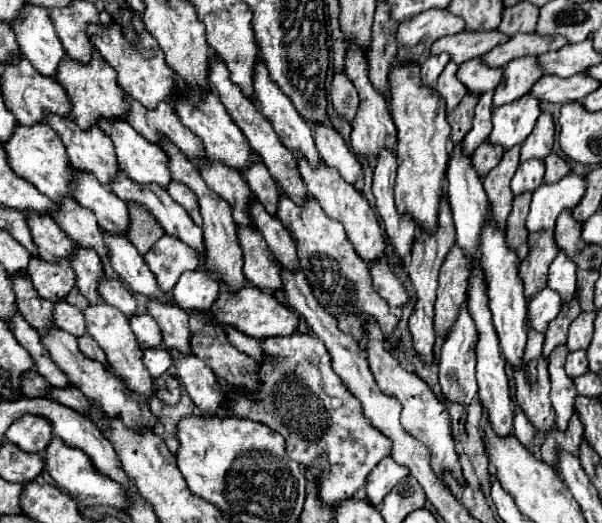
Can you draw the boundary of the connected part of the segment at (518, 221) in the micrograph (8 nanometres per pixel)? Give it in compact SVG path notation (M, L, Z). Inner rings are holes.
M524 193L512 201L512 211L508 215L506 223L506 245L518 255L518 261L522 261L528 253L526 245L526 227L524 221L528 217L528 207L530 207L530 193Z

